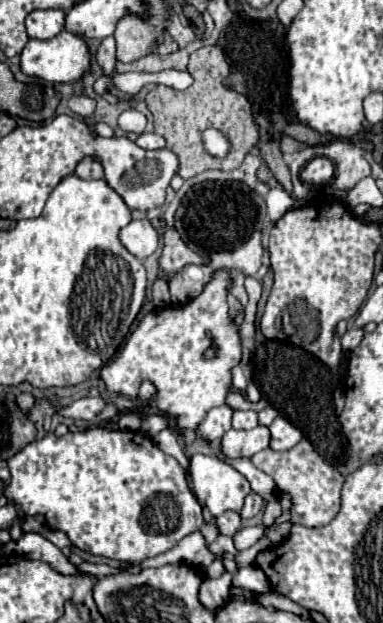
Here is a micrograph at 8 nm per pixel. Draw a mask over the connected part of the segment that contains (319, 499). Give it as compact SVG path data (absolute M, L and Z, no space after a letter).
M307 439L299 441L293 449L285 451L285 453L275 453L271 449L265 449L261 453L253 455L251 461L257 469L261 469L273 477L279 491L283 491L283 493L287 491L291 495L291 499L293 499L291 523L299 523L305 527L323 527L337 515L339 503L341 503L339 493L341 493L345 477L339 471L335 471L331 465L327 465Z

